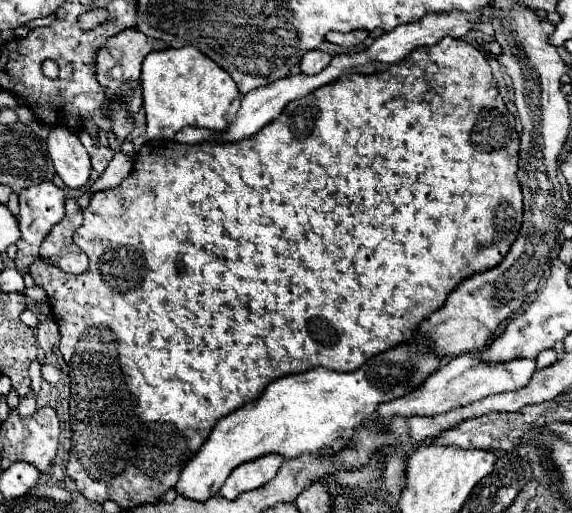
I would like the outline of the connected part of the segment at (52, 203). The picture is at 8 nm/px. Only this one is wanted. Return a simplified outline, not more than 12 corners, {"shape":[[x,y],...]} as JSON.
{"shape":[[42,182],[18,194],[16,268],[26,272],[52,226],[64,190]]}

